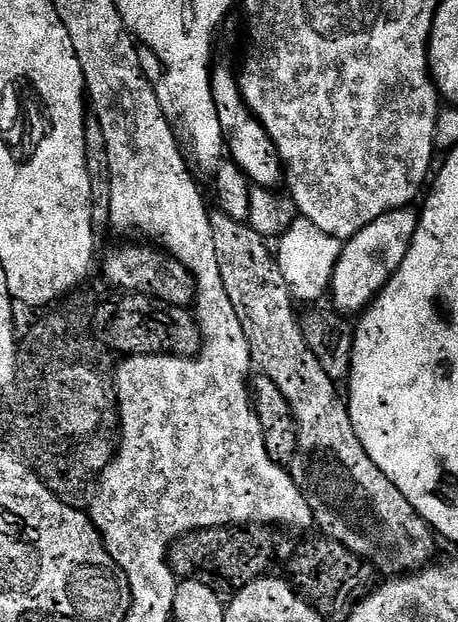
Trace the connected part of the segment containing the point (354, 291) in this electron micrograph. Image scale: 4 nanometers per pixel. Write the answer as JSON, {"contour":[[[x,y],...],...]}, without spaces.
{"contour":[[[416,208],[392,209],[387,215],[379,215],[379,219],[344,242],[331,286],[331,303],[339,303],[339,307],[343,307],[343,315],[360,314],[391,280],[399,263],[403,263],[407,255],[418,220]]]}

